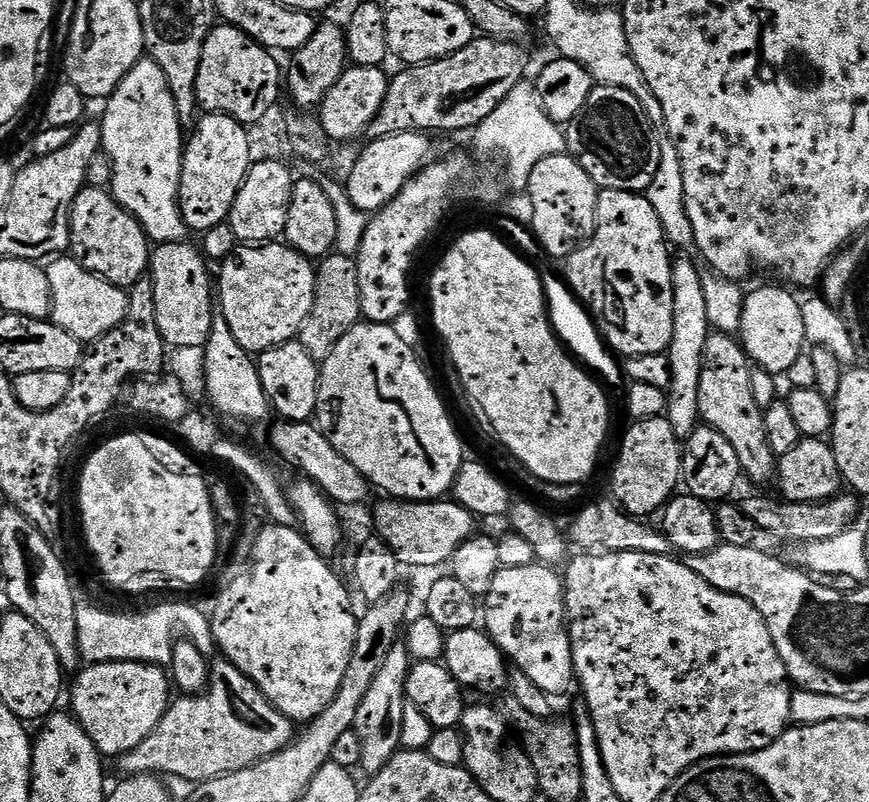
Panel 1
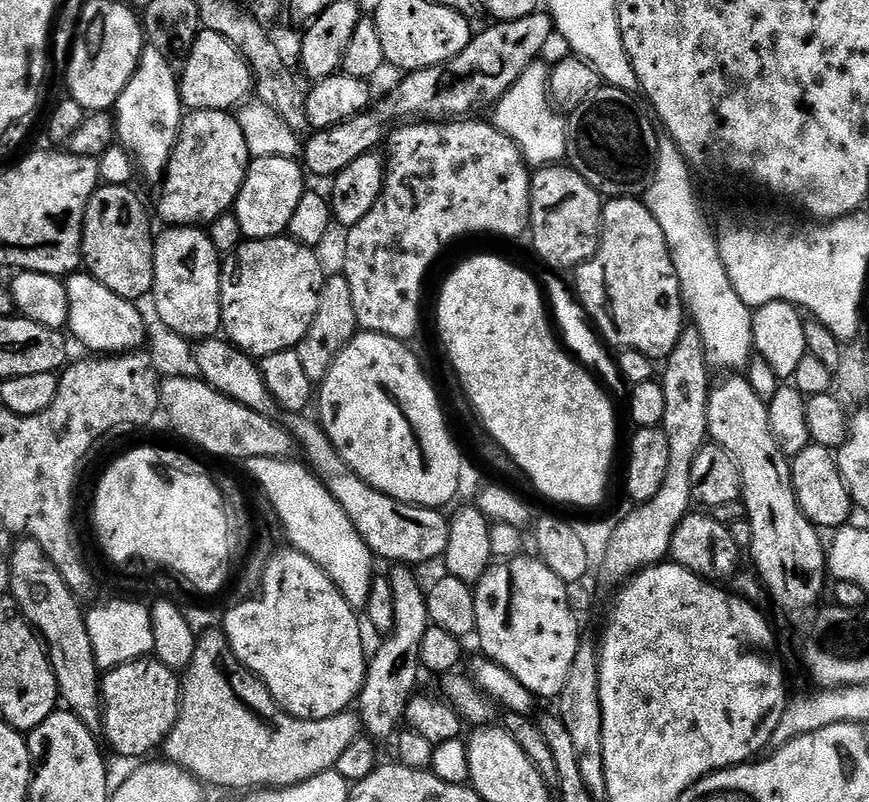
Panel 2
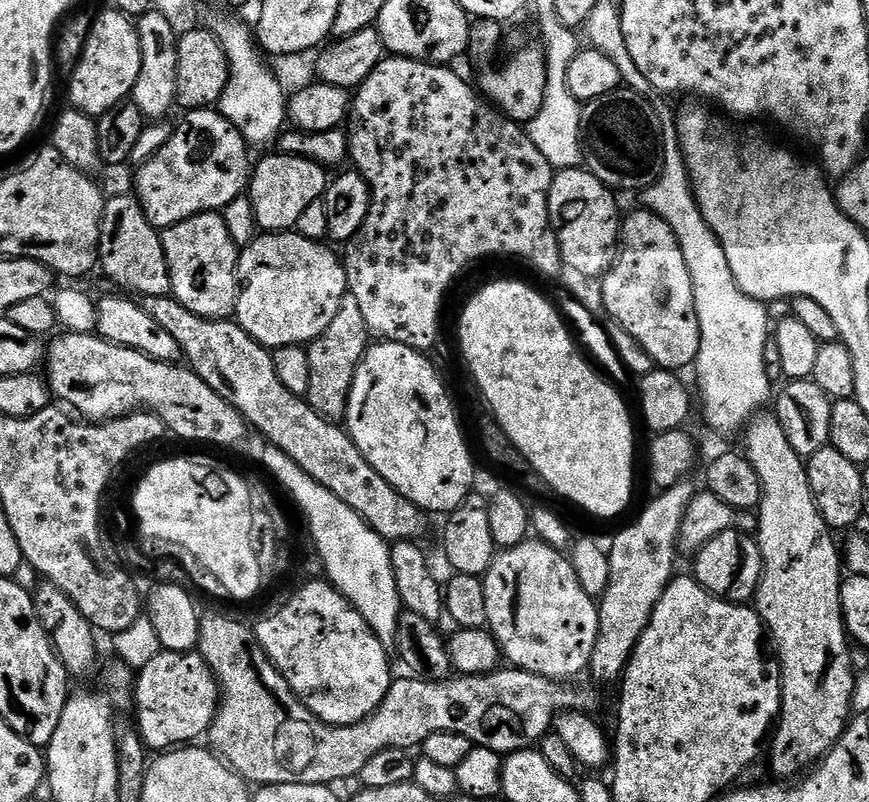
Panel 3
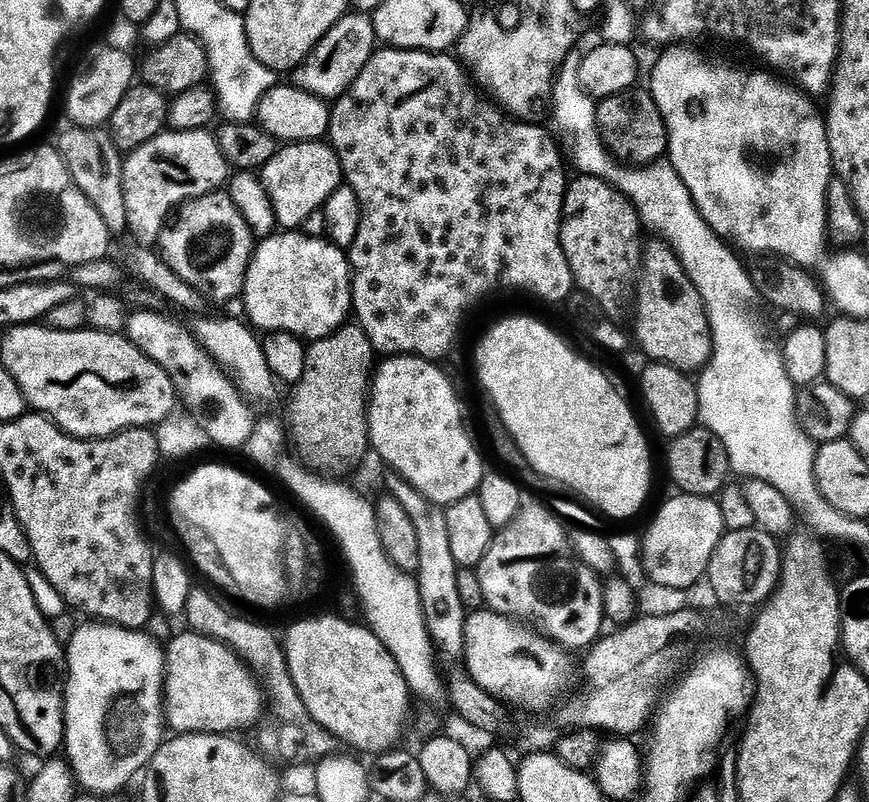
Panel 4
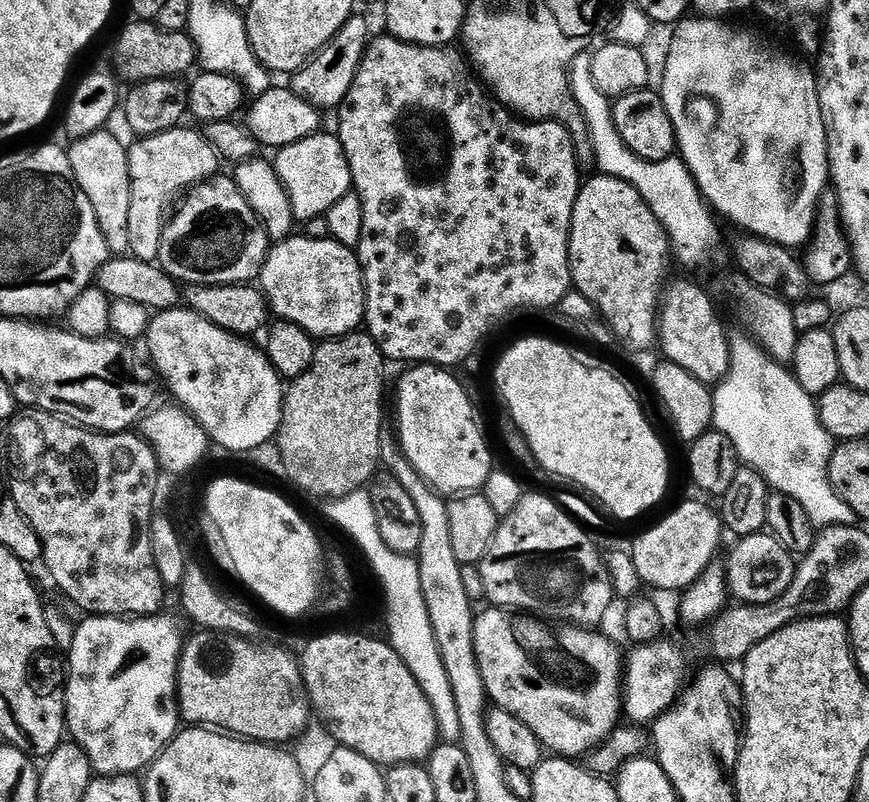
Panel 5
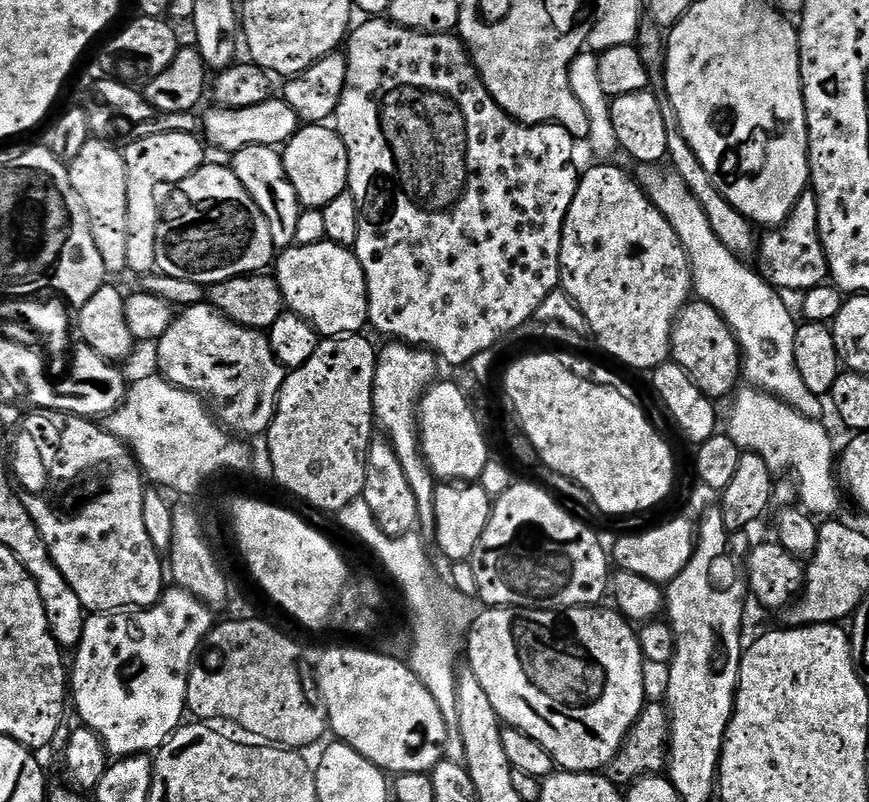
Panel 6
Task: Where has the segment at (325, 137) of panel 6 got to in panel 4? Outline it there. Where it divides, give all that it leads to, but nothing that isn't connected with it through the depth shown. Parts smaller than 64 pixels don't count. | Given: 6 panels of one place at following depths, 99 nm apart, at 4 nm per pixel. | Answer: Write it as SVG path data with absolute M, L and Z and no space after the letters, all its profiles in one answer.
M307 140L301 144L285 143L274 158L266 162L262 179L266 194L270 194L270 202L274 206L277 225L284 230L303 229L306 218L321 211L330 194L345 183L340 159L331 143L318 140Z

